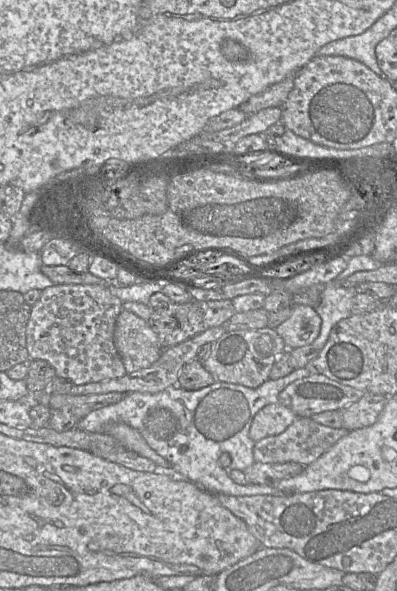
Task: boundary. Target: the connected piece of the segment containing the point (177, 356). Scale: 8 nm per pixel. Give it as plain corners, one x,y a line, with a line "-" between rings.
216,326
206,328
203,332
196,334
190,339
179,343
175,346
163,349
159,359
150,367
143,368
136,372
126,373
123,377
104,380
100,382
87,383
82,385
74,385
69,392
71,395
87,395
87,394
102,394
108,392
143,392
143,393
158,393
169,387
176,386
178,382
178,375
182,367
197,358
198,349
205,343
214,343
225,333
224,327

